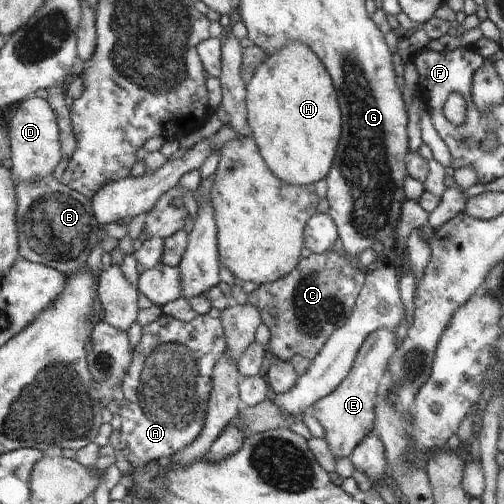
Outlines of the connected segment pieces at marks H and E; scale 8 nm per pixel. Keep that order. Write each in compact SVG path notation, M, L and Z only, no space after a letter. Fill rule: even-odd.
M292 41L286 46L283 46L278 52L267 55L266 60L262 62L253 74L252 80L247 85L247 121L251 126L253 136L259 148L260 154L264 159L264 162L268 165L268 168L285 183L298 186L314 186L319 180L324 180L334 164L334 156L336 156L336 148L338 148L338 142L340 142L340 134L342 134L342 112L340 112L340 106L336 102L336 88L332 90L332 80L324 68L324 63L320 60L320 57L316 56L316 53L303 42Z
M386 327L372 331L358 349L354 364L348 376L338 388L317 400L310 408L309 414L315 417L326 432L326 442L335 458L350 456L351 452L375 430L375 406L377 405L378 384L387 370L390 358L397 349L396 333Z

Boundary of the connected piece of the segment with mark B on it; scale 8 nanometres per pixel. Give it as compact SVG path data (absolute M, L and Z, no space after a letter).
M54 176L44 177L39 181L16 181L15 195L17 202L16 226L19 238L19 256L33 263L40 263L70 276L79 268L86 267L86 259L92 248L98 242L99 222L94 216L91 199L74 189L63 185Z

